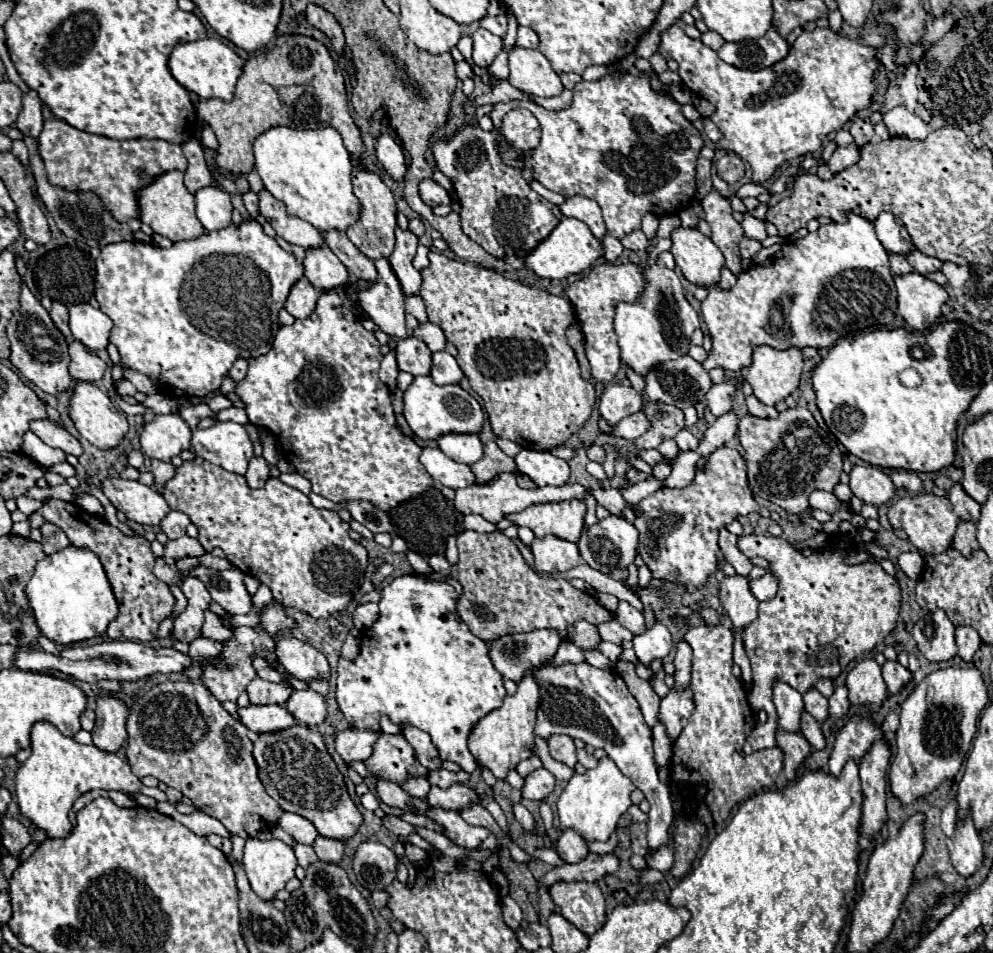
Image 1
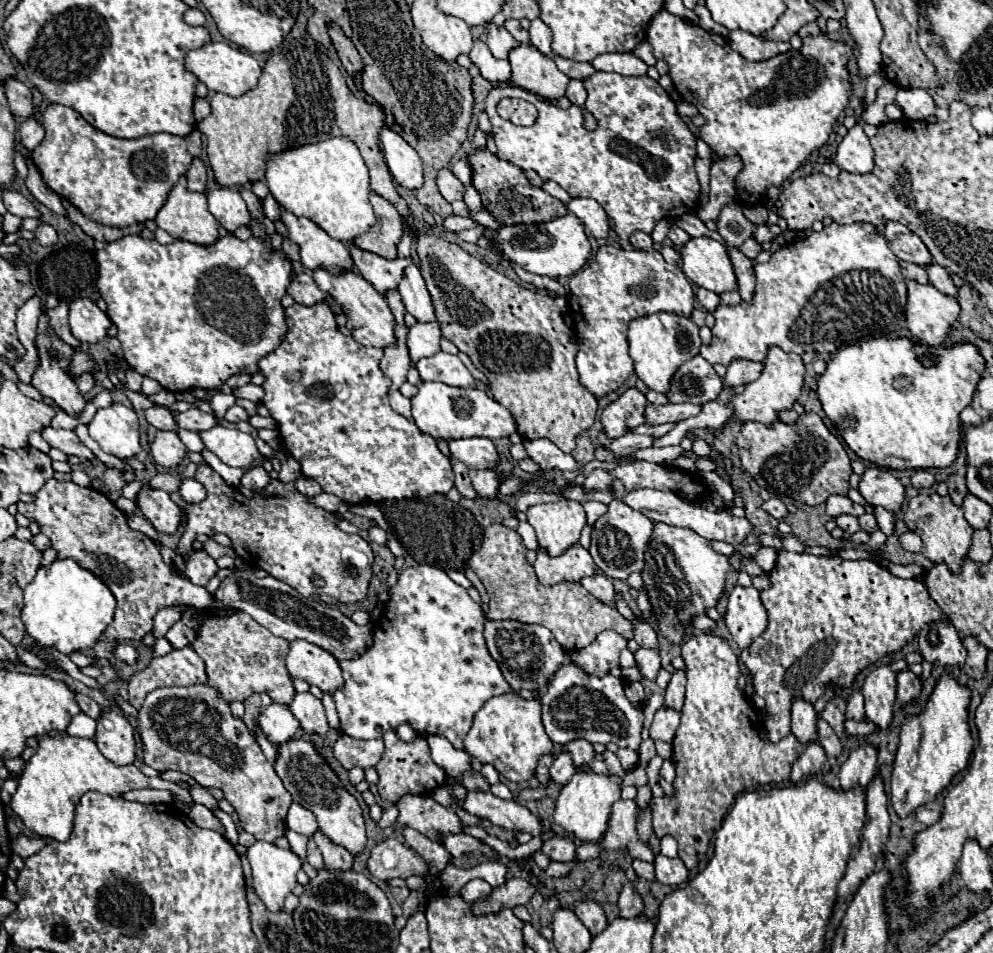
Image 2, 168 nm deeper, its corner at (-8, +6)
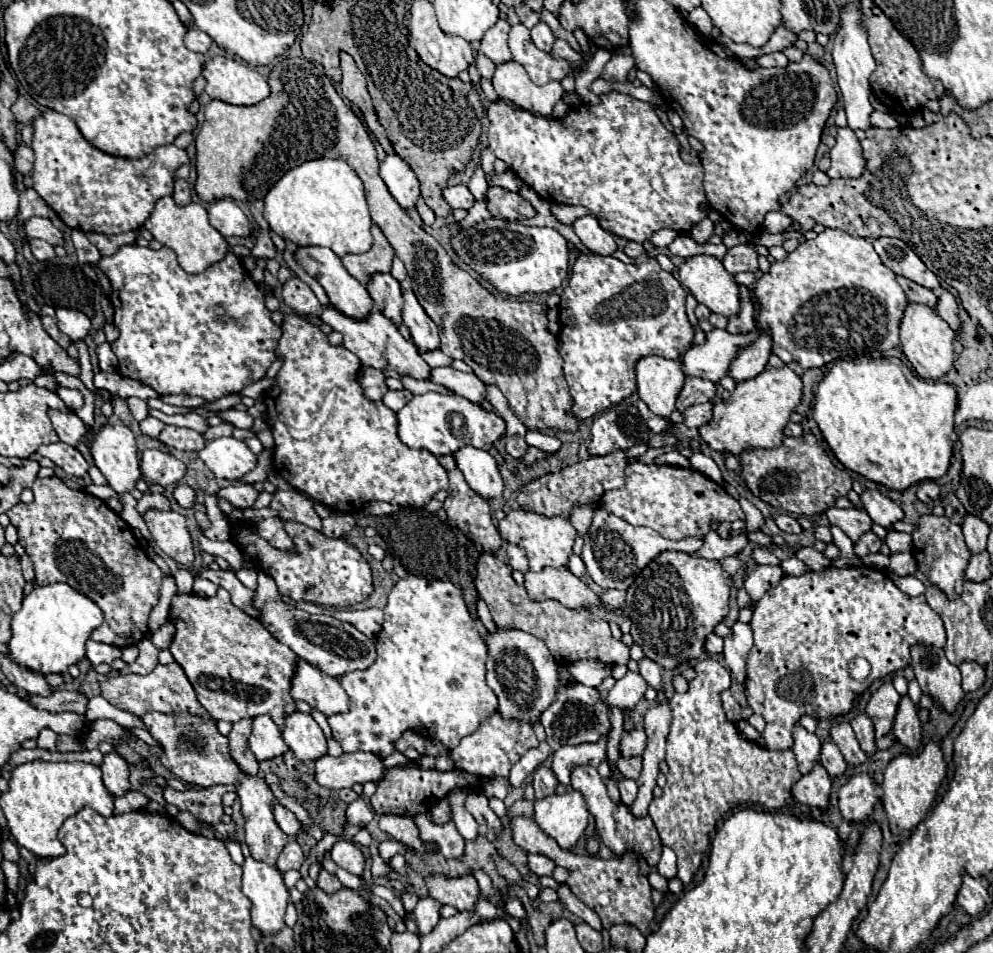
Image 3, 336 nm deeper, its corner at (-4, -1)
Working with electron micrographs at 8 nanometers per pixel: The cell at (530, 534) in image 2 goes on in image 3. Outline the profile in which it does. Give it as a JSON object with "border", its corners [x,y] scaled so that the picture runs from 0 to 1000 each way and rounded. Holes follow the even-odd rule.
{"border":[[[512,572],[510,580],[512,580],[512,589],[514,589],[516,597],[522,597],[526,601],[532,599],[532,584],[530,584],[528,576],[524,576],[524,572]]]}

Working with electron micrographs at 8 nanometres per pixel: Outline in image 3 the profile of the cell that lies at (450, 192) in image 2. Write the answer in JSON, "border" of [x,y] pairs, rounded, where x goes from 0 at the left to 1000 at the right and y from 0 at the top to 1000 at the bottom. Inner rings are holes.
{"border":[[[457,194],[457,196],[449,196],[445,203],[447,211],[455,217],[455,219],[473,219],[477,215],[477,207],[471,200],[469,194]]]}

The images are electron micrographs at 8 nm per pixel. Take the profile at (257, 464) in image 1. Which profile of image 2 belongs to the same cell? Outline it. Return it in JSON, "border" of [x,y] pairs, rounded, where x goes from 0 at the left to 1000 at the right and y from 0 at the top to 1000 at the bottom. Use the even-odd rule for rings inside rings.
{"border":[[[258,489],[244,499],[244,510],[250,514],[256,514],[256,516],[268,512],[270,508],[272,508],[272,499],[268,497],[268,493],[264,489]]]}

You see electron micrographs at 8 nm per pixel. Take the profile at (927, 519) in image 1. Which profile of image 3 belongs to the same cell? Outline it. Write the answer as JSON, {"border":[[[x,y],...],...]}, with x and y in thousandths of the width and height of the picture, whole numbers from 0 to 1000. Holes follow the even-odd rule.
{"border":[[[928,540],[924,545],[924,553],[918,559],[918,580],[924,591],[924,597],[935,605],[939,614],[945,614],[955,629],[963,629],[969,622],[971,612],[971,597],[977,587],[977,576],[971,570],[971,561],[967,551],[955,547],[955,542],[943,542],[943,540]]]}

